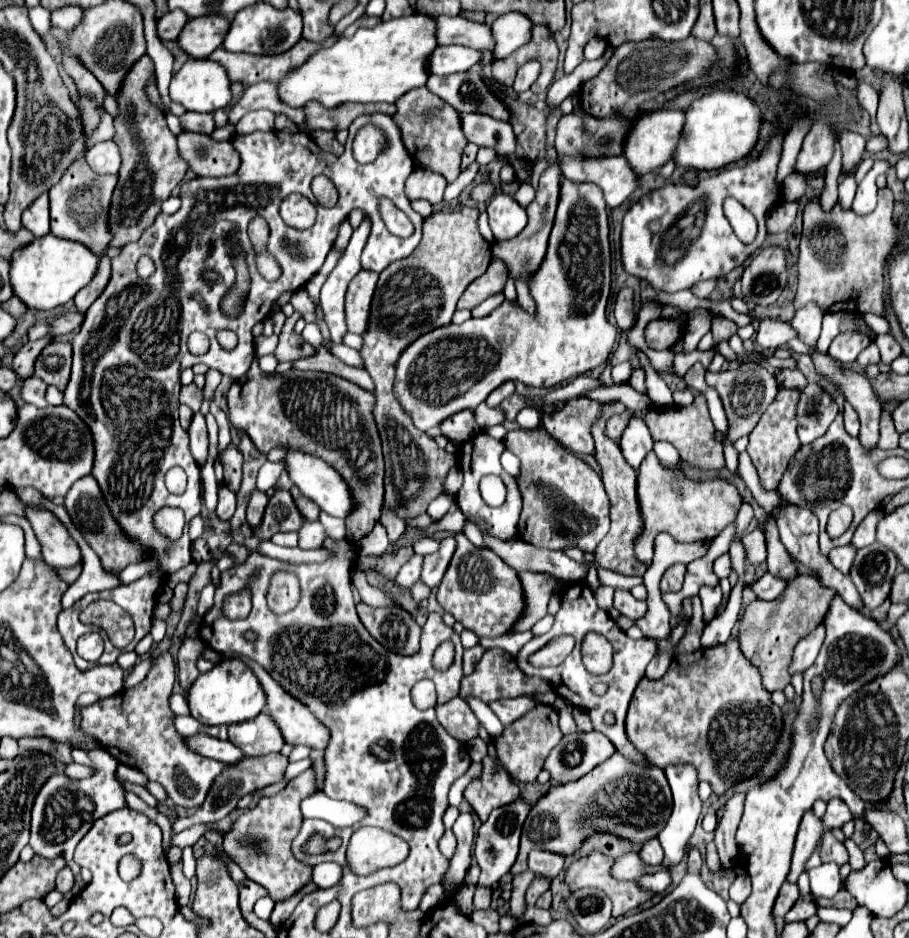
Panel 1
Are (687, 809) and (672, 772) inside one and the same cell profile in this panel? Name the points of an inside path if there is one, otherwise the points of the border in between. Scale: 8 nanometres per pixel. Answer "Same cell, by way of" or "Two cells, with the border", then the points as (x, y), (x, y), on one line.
Same cell, by way of (675, 782)

